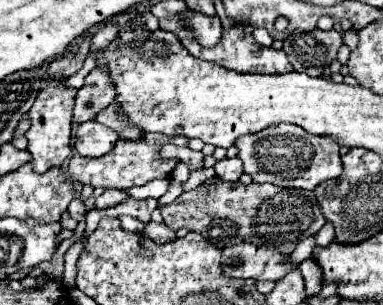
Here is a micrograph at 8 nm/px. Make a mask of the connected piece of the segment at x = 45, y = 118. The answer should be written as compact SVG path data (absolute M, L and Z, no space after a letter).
M49 84L45 90L39 92L33 108L29 110L31 128L25 132L25 138L29 140L27 150L33 156L33 170L37 174L43 174L53 166L61 166L71 154L69 132L71 132L71 112L75 106L75 94L77 90L71 90L65 84Z

